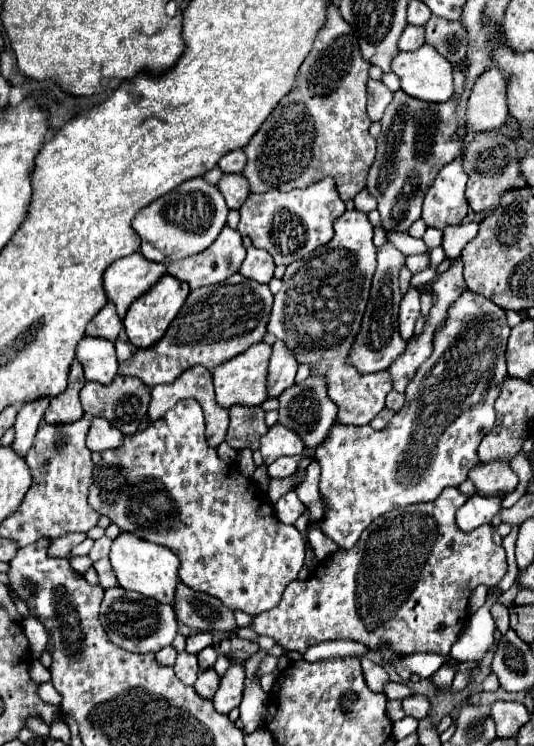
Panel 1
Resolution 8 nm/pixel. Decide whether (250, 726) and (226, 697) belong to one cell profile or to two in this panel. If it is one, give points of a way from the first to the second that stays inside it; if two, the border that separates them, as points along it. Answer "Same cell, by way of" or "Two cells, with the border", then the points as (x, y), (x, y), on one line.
Two cells, with the border (238, 708), (239, 704), (241, 703), (242, 693), (244, 692), (244, 681), (246, 680), (246, 670), (244, 666)

